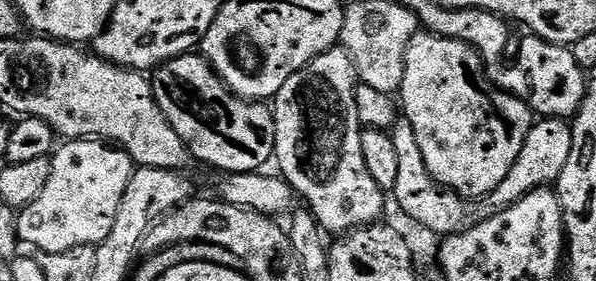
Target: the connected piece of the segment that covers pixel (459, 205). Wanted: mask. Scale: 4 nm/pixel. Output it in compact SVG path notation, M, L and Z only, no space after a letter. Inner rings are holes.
M398 119L391 130L393 142L395 143L395 152L399 154L399 176L395 179L395 187L391 191L391 197L397 200L397 205L414 221L417 225L422 225L425 229L430 229L433 233L438 233L438 238L444 239L450 237L452 233L462 233L477 224L478 221L485 221L491 215L511 207L519 199L523 199L532 189L543 189L552 186L557 177L567 167L567 155L571 155L571 143L573 142L573 130L570 122L565 119L541 119L529 130L527 139L523 143L523 151L519 151L519 159L511 167L507 179L495 187L493 193L488 193L486 197L480 198L476 202L477 209L469 209L470 202L461 194L453 192L451 189L444 188L434 181L433 177L427 171L427 163L423 163L423 151L419 151L419 139L415 139L415 131L411 123L404 119Z

